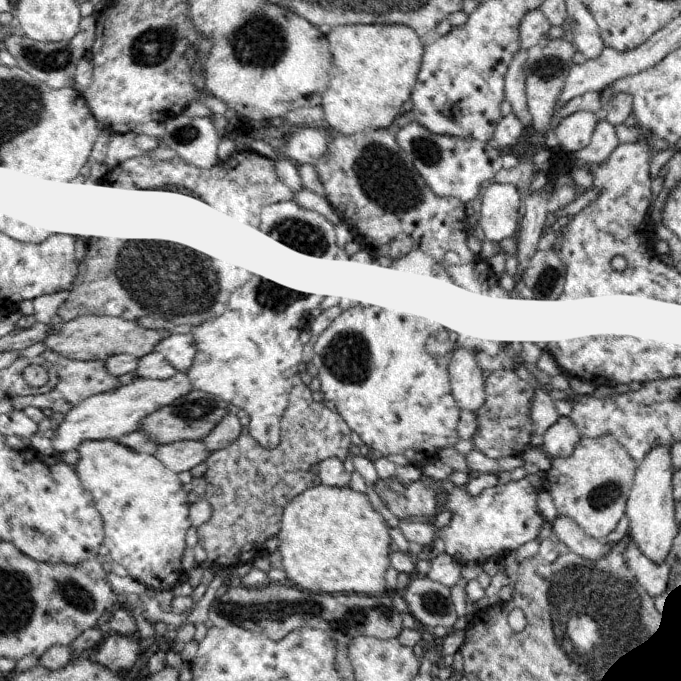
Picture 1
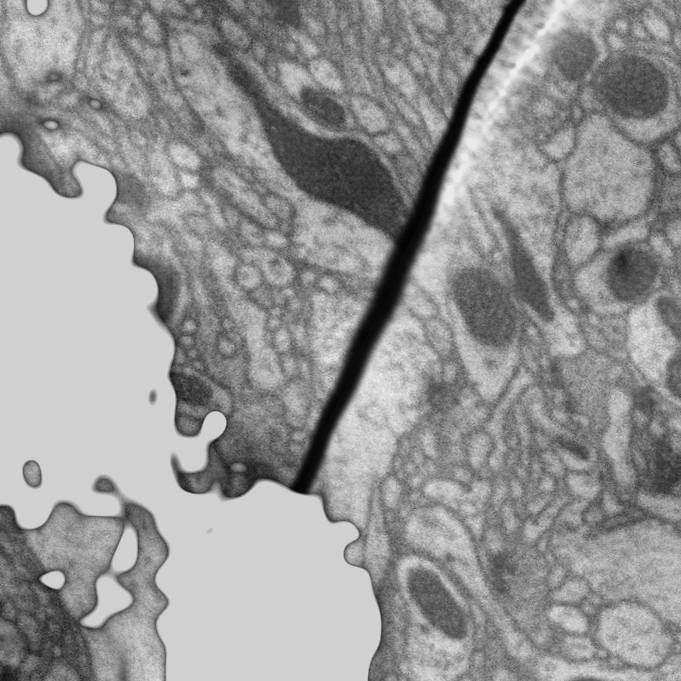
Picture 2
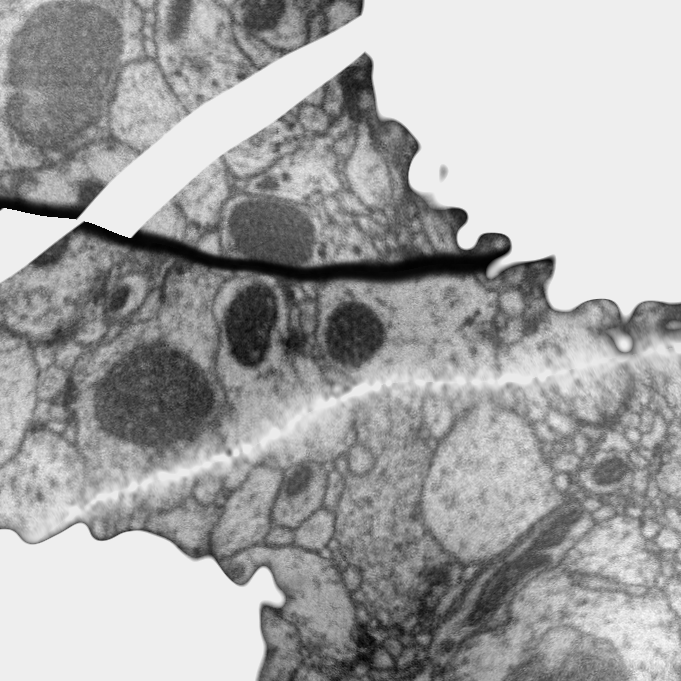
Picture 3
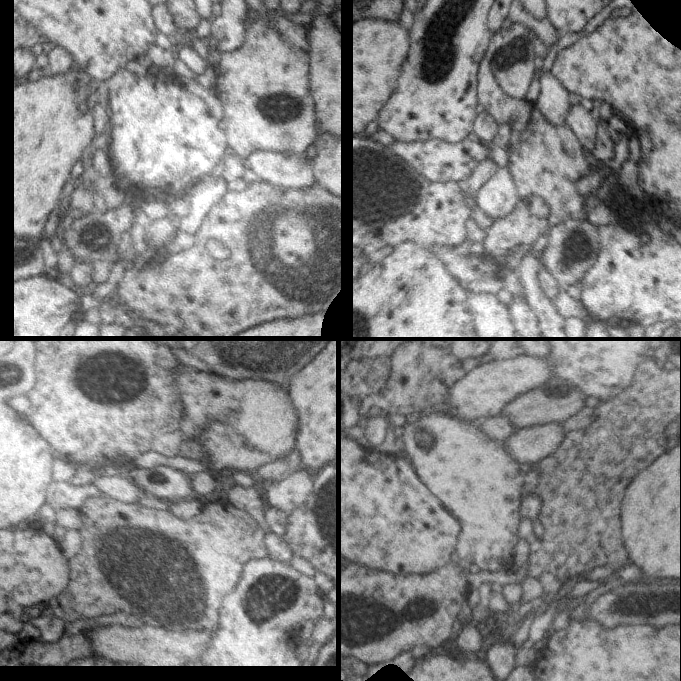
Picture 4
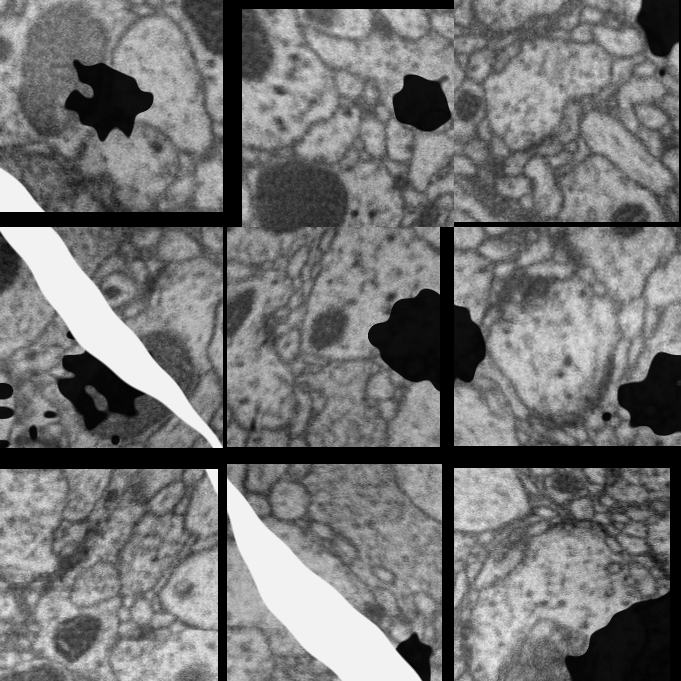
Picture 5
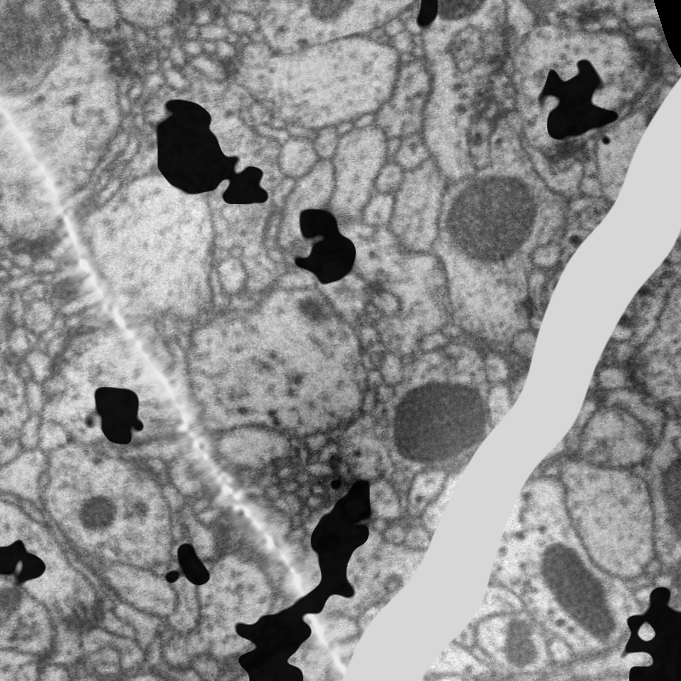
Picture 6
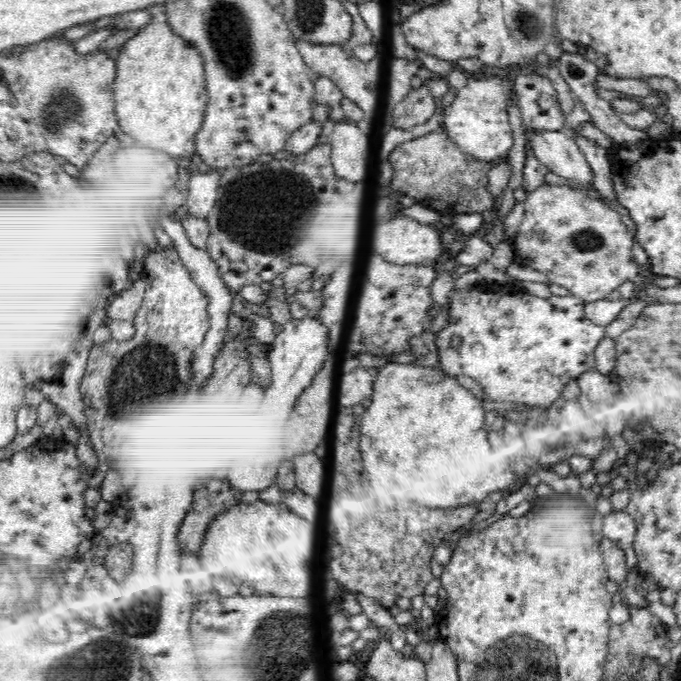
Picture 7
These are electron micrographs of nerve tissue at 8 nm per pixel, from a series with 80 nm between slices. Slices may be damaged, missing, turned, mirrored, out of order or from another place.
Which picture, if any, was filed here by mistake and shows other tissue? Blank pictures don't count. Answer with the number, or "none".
2

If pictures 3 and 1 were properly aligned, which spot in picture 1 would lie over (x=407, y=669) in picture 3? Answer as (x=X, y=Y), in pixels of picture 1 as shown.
(x=190, y=605)

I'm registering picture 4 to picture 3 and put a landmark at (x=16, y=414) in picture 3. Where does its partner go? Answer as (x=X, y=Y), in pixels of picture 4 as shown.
(x=23, y=507)

